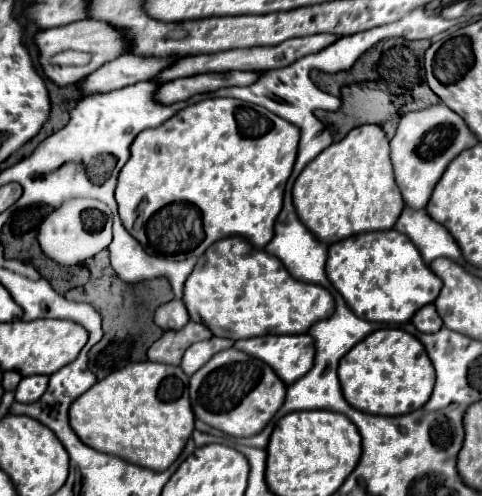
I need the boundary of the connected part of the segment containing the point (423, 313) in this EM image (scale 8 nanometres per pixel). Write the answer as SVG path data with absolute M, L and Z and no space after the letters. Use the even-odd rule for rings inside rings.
M434 305L422 307L422 309L414 315L412 323L416 325L416 329L418 329L420 333L436 333L436 331L442 329L442 319L440 319L440 315L438 315L438 311L436 311Z

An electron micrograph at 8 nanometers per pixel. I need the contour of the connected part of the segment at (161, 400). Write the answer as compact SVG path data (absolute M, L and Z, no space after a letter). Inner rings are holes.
M130 363L90 387L70 407L70 427L92 449L108 455L116 455L132 465L152 471L166 471L182 453L186 441L194 431L194 413L186 393L188 377L180 367L164 363Z

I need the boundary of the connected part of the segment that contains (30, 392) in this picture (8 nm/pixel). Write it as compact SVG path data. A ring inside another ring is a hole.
M30 375L22 377L18 389L16 389L16 401L20 403L34 403L38 401L48 387L48 377L46 375Z

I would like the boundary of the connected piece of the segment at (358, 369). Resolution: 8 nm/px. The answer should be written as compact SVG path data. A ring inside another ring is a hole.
M400 328L372 331L340 361L338 377L344 399L370 415L406 415L420 409L434 389L434 367L422 343Z

